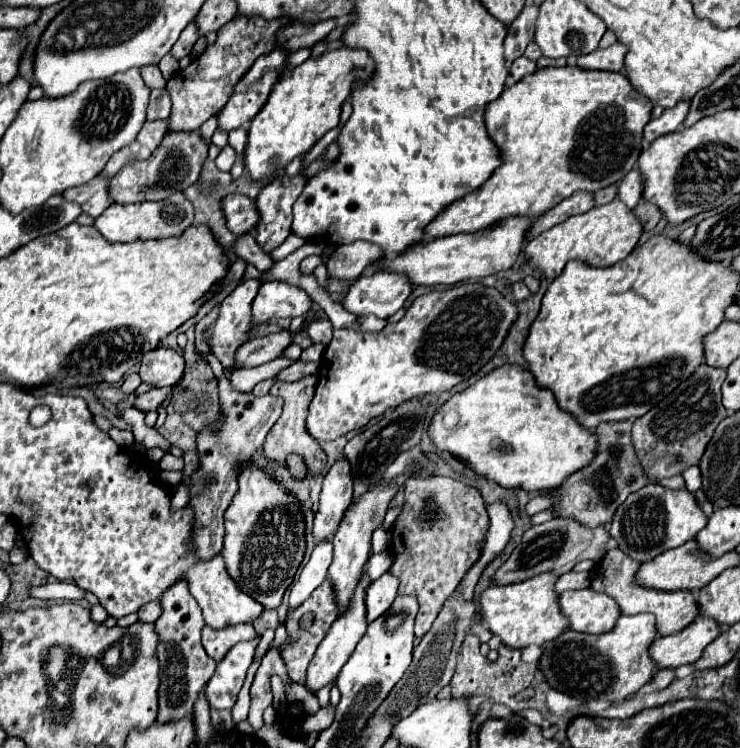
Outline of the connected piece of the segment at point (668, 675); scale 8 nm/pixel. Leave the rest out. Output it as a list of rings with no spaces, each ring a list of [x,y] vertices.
[[[660,669],[656,675],[654,675],[654,679],[652,679],[652,683],[656,683],[660,689],[662,687],[666,687],[672,679],[676,677],[676,673],[674,673],[674,669]]]

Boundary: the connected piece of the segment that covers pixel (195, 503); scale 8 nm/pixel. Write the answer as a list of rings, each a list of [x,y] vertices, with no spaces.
[[[212,353],[201,356],[212,368],[218,379],[220,391],[220,407],[222,407],[222,429],[220,431],[202,431],[198,433],[198,451],[200,451],[200,469],[194,473],[190,483],[190,507],[196,513],[196,527],[194,527],[194,545],[198,545],[198,557],[208,559],[222,549],[224,537],[224,511],[232,503],[238,491],[238,467],[252,459],[252,455],[262,447],[270,427],[278,421],[282,413],[282,397],[262,395],[256,397],[252,393],[240,393],[232,389],[230,379],[226,377],[224,368]]]

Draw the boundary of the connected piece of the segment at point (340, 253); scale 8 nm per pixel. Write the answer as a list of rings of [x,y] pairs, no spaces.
[[[356,241],[350,245],[340,245],[334,255],[328,259],[326,267],[330,277],[340,281],[352,281],[362,275],[362,271],[384,257],[384,251],[374,243]]]

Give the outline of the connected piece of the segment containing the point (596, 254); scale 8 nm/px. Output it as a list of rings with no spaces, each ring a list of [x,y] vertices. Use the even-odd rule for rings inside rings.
[[[614,199],[608,205],[600,205],[582,215],[574,215],[572,219],[566,219],[562,225],[556,225],[536,235],[526,243],[524,255],[526,255],[526,261],[536,271],[540,269],[544,277],[556,279],[562,273],[564,265],[572,259],[582,259],[588,265],[596,265],[596,267],[602,261],[604,261],[604,267],[610,267],[622,261],[636,247],[640,235],[642,235],[642,223],[638,221],[638,217],[620,199]]]

